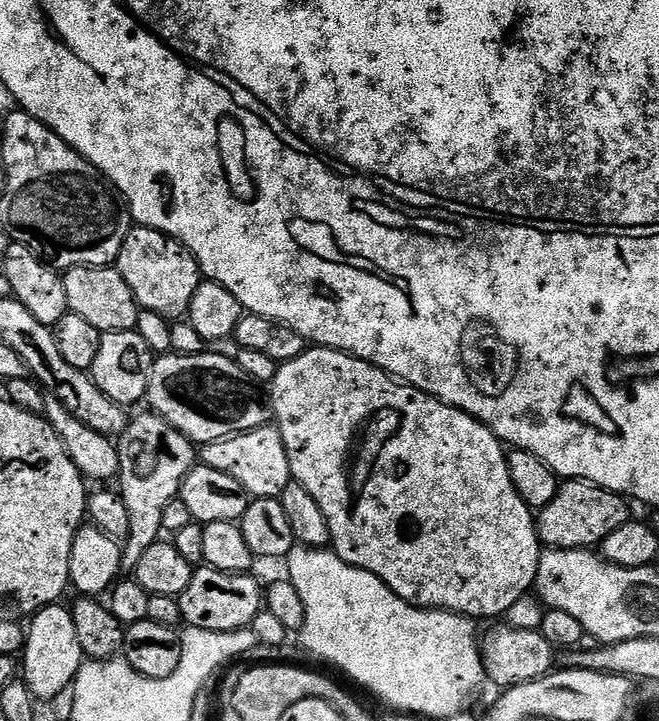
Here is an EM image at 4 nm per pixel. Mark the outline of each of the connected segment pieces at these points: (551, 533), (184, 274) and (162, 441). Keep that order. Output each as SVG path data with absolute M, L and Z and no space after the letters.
M569 480L561 483L558 494L554 494L554 502L550 506L539 509L536 516L536 532L540 536L541 545L545 549L582 548L595 549L606 534L618 530L630 518L629 501L596 484L587 484L584 480Z
M129 227L115 267L120 269L122 278L126 278L126 286L130 286L143 311L157 312L169 318L180 318L187 313L190 298L194 298L194 290L198 290L202 282L200 267L191 252L166 233L153 228Z
M155 414L140 416L129 423L125 432L118 437L120 450L120 475L118 491L126 502L130 513L130 534L120 553L120 571L135 573L142 554L150 550L161 539L162 510L170 506L172 500L180 495L180 487L198 464L198 448L193 441L180 433L163 418Z

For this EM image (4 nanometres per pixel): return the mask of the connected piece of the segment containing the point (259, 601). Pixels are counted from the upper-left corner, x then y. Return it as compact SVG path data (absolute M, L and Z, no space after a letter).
M200 566L193 571L190 586L178 598L180 601L180 619L189 628L198 630L214 630L215 632L233 632L243 628L251 628L258 615L266 604L266 592L252 574L237 574L235 572L220 572L216 568Z

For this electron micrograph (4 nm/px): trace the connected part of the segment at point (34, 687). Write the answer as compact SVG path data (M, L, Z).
M58 602L50 604L35 613L31 620L22 650L22 679L33 699L52 701L62 690L71 687L86 657L69 607L64 608Z

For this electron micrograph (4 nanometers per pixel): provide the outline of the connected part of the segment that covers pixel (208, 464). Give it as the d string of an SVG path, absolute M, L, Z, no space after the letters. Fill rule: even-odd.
M271 423L249 432L237 432L235 436L225 436L223 440L205 443L202 448L202 464L205 468L230 474L230 478L241 484L252 498L278 498L286 486L293 483L290 458L286 454L282 434L279 427Z

